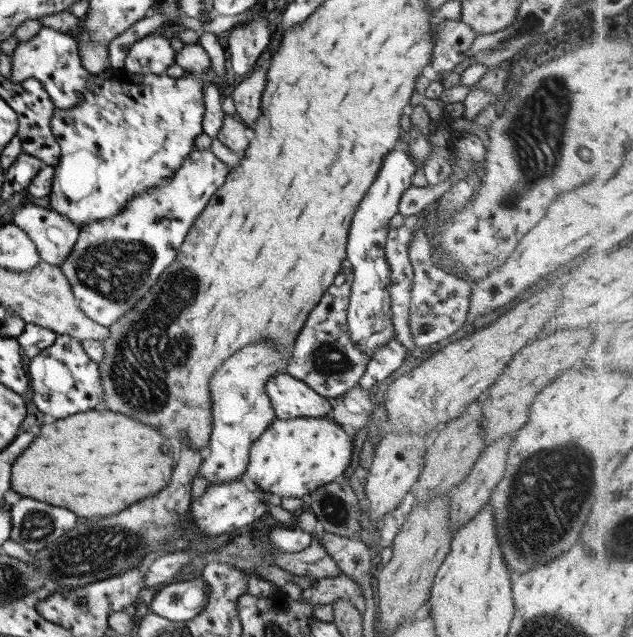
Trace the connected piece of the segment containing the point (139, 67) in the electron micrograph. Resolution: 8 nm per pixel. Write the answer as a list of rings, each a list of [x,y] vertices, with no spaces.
[[[149,34],[134,42],[128,48],[123,64],[123,69],[128,73],[164,75],[169,73],[168,68],[174,66],[175,52],[169,46],[169,37],[162,34]]]

